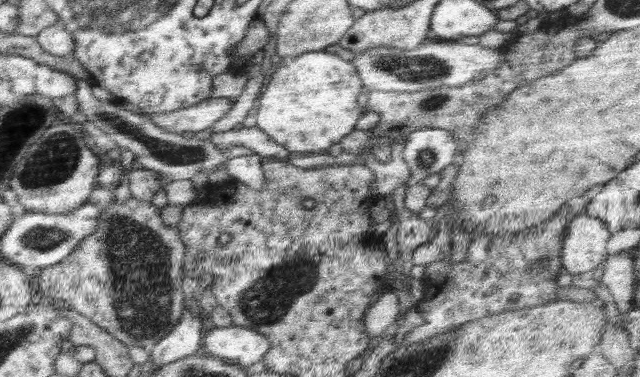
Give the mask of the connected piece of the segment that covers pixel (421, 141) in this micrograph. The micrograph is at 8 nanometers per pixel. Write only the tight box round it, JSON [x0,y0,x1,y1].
[403,128,462,185]

